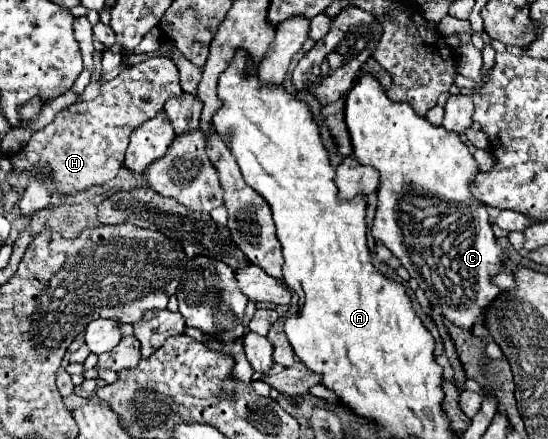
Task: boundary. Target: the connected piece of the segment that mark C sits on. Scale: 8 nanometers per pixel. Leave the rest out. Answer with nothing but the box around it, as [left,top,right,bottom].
[345,74,505,328]

